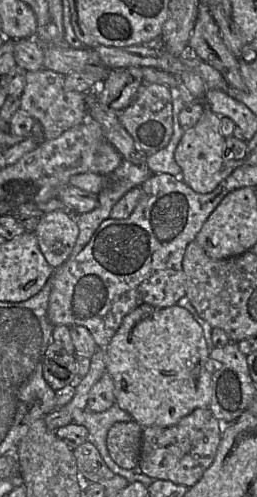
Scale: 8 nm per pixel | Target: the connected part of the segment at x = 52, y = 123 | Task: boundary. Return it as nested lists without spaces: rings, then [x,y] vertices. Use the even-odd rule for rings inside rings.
[[[49,69],[26,71],[25,73],[25,85],[19,97],[19,109],[40,122],[43,129],[43,140],[56,139],[66,130],[82,124],[85,120],[84,93],[66,89],[64,76]]]

